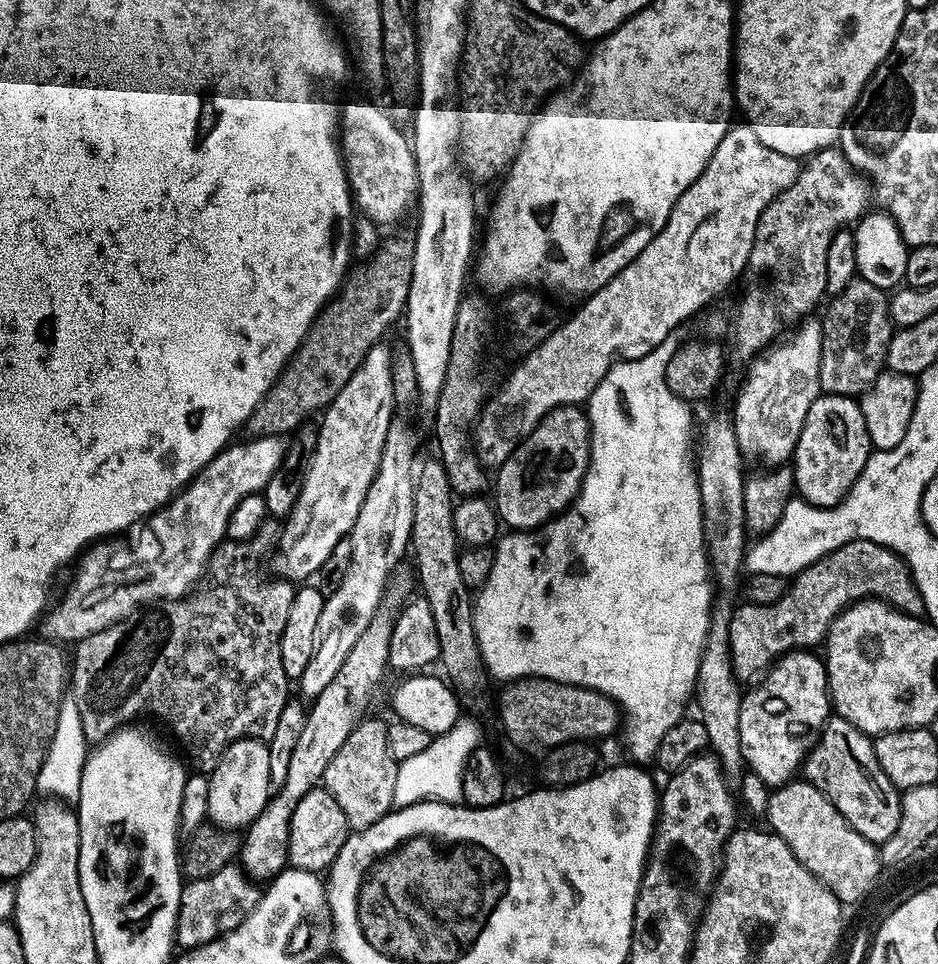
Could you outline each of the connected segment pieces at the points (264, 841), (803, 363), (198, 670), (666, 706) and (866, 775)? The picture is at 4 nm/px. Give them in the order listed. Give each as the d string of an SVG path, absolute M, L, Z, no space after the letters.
M402 570L392 576L383 601L378 606L374 618L370 618L370 626L366 626L366 630L362 630L362 638L354 642L354 650L346 654L346 662L342 662L330 686L326 686L326 690L322 690L322 694L318 694L311 701L312 706L310 704L307 709L302 734L295 743L290 766L287 767L286 780L269 799L262 814L258 814L255 822L248 825L243 833L238 864L253 881L268 882L286 867L290 822L294 814L294 806L298 806L298 802L302 802L302 798L306 798L306 794L310 794L312 788L321 787L326 766L330 766L330 758L334 758L342 742L346 742L346 738L350 738L357 724L365 719L367 712L364 711L367 710L368 703L371 702L384 672L389 671L390 634L394 634L396 614L402 607L401 601L398 602L396 599L399 598L400 591L407 586L408 580L410 584L409 573L407 576Z
M805 318L791 329L790 334L765 348L749 363L753 364L736 396L736 412L732 416L740 454L745 461L761 460L764 466L784 466L795 457L806 414L810 414L810 406L822 394L821 362L820 320Z
M269 518L262 522L260 529L248 540L225 539L217 544L210 554L208 564L204 567L204 575L199 577L195 587L187 594L181 595L179 600L156 602L143 610L133 611L131 616L122 618L114 626L110 626L106 630L98 630L98 634L90 634L90 638L79 641L75 645L76 661L73 659L70 664L70 694L78 702L78 714L82 714L82 730L84 737L89 742L103 742L120 728L131 725L135 721L132 720L135 716L144 716L149 712L150 715L164 720L165 726L180 739L181 746L188 751L189 757L187 756L187 759L190 764L190 759L192 759L192 764L196 767L193 769L200 774L211 774L218 766L224 751L235 740L249 739L268 742L273 738L274 730L277 729L278 718L281 717L283 708L290 701L290 695L288 695L290 681L286 670L282 670L280 643L282 642L282 630L286 630L286 617L290 615L290 602L294 602L294 594L296 593L293 581L283 578L267 580L264 577L264 559L268 555L271 557L277 551L281 531L281 521L276 518Z
M671 339L663 340L660 345L650 354L646 354L640 360L617 360L615 364L610 366L610 370L602 378L602 382L598 382L596 389L590 394L590 398L586 401L586 415L588 417L588 434L592 441L592 452L588 455L588 469L584 475L584 481L580 487L580 493L572 499L572 505L564 509L559 516L554 516L552 519L541 524L539 528L529 528L527 530L512 530L507 534L501 535L495 541L494 551L494 566L490 570L490 574L486 578L484 584L479 585L478 592L480 597L475 597L472 606L472 621L474 622L474 634L478 638L478 650L483 667L486 669L487 675L492 676L499 682L511 682L513 680L526 680L530 676L537 676L543 680L553 680L559 684L577 684L580 688L592 688L596 692L606 694L614 703L620 705L623 712L622 720L622 736L624 732L624 740L628 743L628 752L633 761L644 762L640 760L651 761L656 755L658 746L662 742L662 738L666 734L666 730L670 730L670 726L674 726L685 715L684 703L690 700L694 692L696 675L700 669L700 655L704 653L704 643L708 637L708 622L712 615L714 607L714 599L712 600L712 588L714 589L713 581L710 579L710 565L708 563L708 550L704 542L704 519L702 518L702 498L700 497L700 483L696 477L696 464L688 457L688 451L693 451L694 448L694 428L692 432L692 412L689 401L678 398L671 390L670 386L666 386L664 375L666 374L666 366L670 362L674 351L674 344Z
M839 718L829 719L821 728L820 735L816 737L816 744L808 751L808 757L802 765L802 776L815 788L822 790L822 794L826 794L830 802L834 802L838 814L842 814L842 818L846 818L849 826L858 830L858 834L862 834L862 838L866 838L871 844L877 846L885 844L898 830L901 793L892 785L890 778L886 778L882 766L878 766L873 737L867 736L850 722Z

